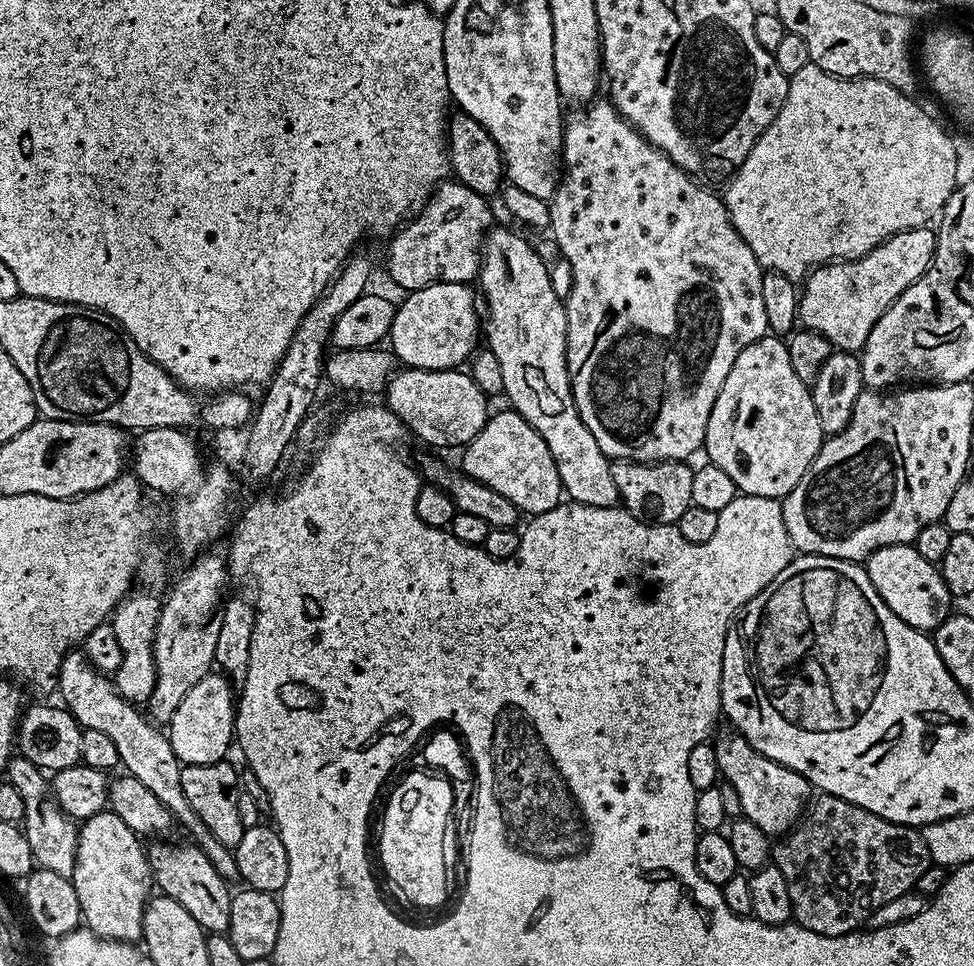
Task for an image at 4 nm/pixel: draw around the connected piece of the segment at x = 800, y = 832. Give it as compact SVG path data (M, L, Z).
M820 794L807 805L806 811L803 813L802 819L775 845L774 848L774 865L782 872L786 878L787 889L790 892L790 902L793 903L791 919L795 923L800 924L806 930L814 930L814 934L826 934L827 936L846 936L849 932L855 932L863 929L868 923L870 914L874 914L874 910L879 910L881 906L886 906L886 902L894 902L894 898L902 898L902 894L913 891L916 883L926 873L928 867L932 866L933 860L927 852L926 842L923 841L921 829L911 828L908 824L899 824L898 822L890 822L886 818L882 818L878 814L874 814L870 810L866 810L862 806L858 806L854 802L846 802L837 796L829 796Z

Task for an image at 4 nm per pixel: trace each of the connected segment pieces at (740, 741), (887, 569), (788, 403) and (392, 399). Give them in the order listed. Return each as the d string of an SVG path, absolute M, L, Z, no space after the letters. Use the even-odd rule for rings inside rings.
M727 730L714 740L718 766L721 777L734 790L738 790L739 802L742 802L743 817L754 822L759 830L768 837L776 838L787 833L801 819L806 805L809 803L810 785L808 779L770 758L766 758L741 732ZM780 832L780 833L779 833ZM777 835L777 836L776 836Z
M912 544L880 548L868 556L866 571L882 602L886 602L886 606L890 606L890 610L894 610L894 614L898 614L898 618L902 618L902 622L911 628L925 634L931 633L953 611L954 597L940 577L939 567L926 562L926 558L922 558Z
M769 334L746 346L746 350L734 358L734 366L730 366L730 374L726 374L726 382L722 382L722 390L714 402L714 410L710 410L703 451L708 452L710 463L721 467L733 479L743 495L780 500L802 482L802 474L810 470L810 462L814 462L825 439L822 422L818 422L818 410L814 410L811 387L794 374L787 343Z
M405 367L397 371L384 392L386 406L424 442L436 448L467 447L490 415L488 397L478 389L471 373L461 369L428 371Z

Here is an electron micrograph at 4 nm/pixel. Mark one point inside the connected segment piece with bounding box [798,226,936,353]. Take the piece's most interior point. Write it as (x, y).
(842, 300)

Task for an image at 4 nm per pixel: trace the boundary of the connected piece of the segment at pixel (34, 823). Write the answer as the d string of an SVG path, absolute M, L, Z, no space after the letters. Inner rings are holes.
M16 754L8 761L6 775L8 775L6 776L7 783L14 785L18 790L18 794L22 794L24 804L22 827L30 845L35 865L71 879L77 856L77 834L79 829L75 821L61 810L45 769L34 766L34 762L30 762L24 756Z

